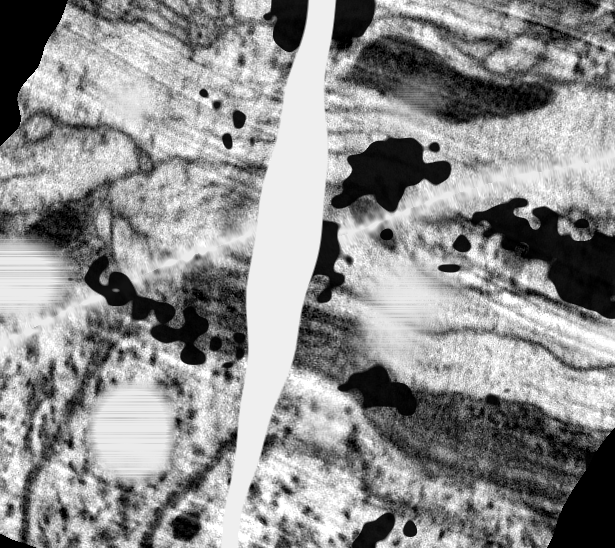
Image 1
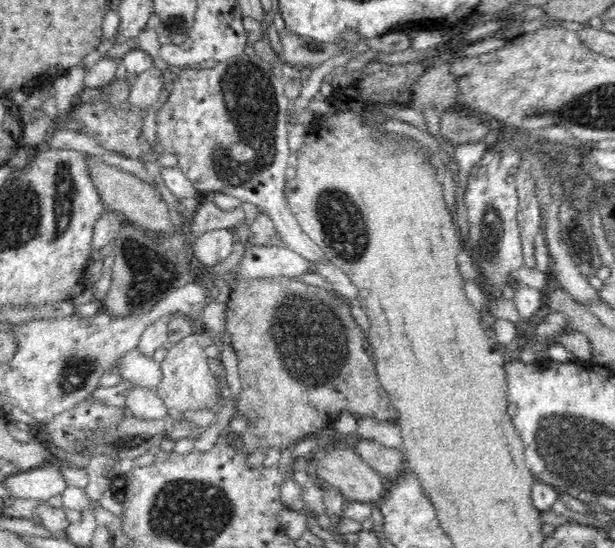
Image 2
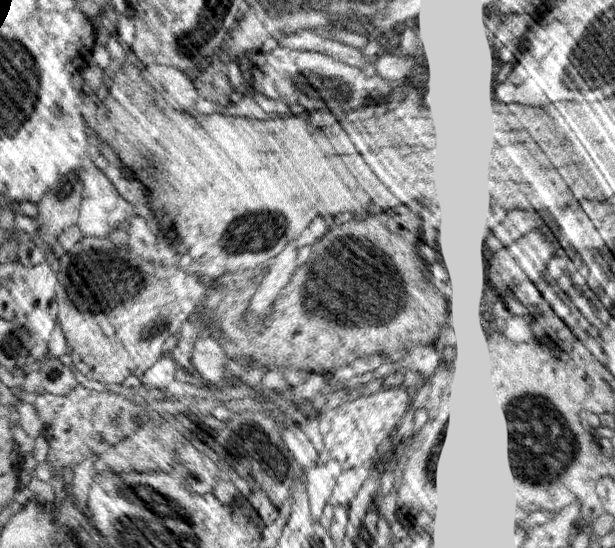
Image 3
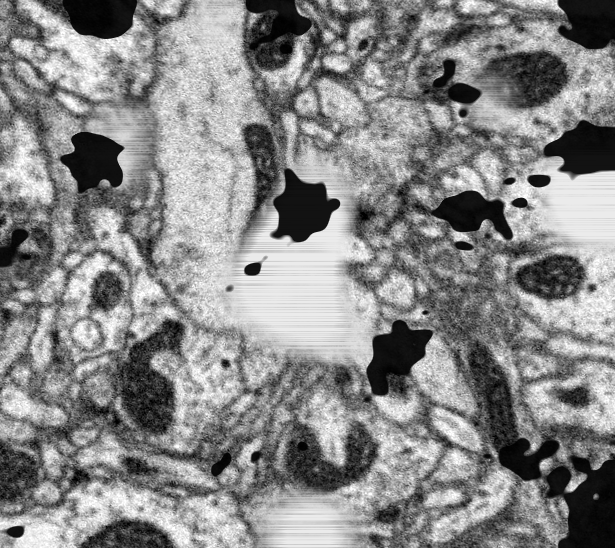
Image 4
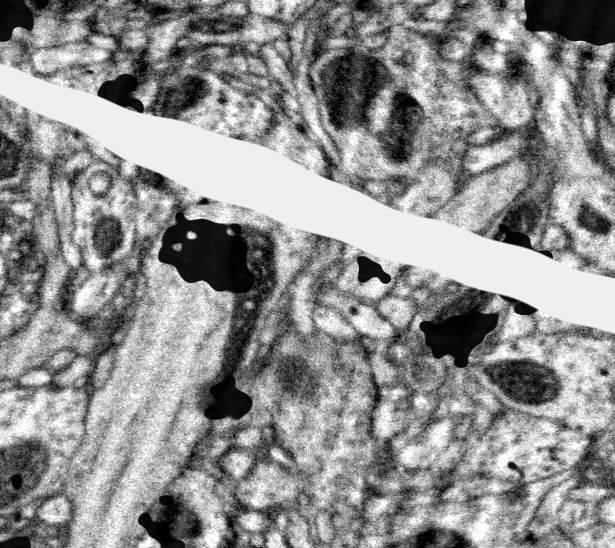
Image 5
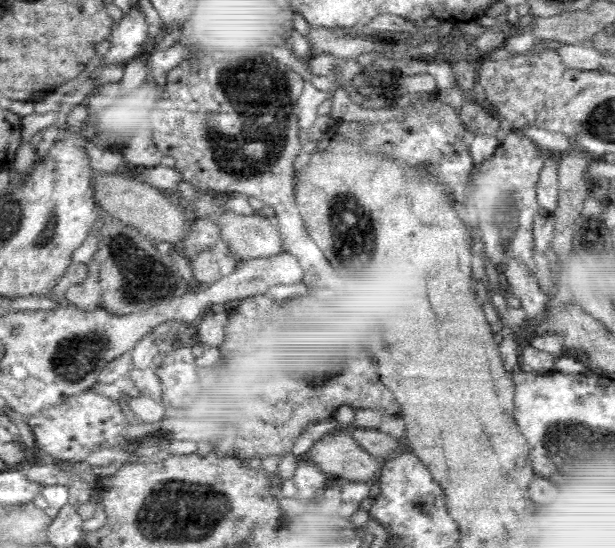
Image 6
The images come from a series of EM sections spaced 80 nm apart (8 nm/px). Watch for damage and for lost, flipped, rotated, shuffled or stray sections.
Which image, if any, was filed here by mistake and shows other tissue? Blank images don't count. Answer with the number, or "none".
1

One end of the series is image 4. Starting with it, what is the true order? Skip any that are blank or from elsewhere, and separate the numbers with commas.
4, 5, 6, 2, 3

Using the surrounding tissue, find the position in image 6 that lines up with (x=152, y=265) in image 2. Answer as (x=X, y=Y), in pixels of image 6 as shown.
(x=147, y=270)

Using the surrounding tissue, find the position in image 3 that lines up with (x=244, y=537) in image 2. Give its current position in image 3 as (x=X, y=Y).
(x=566, y=398)

